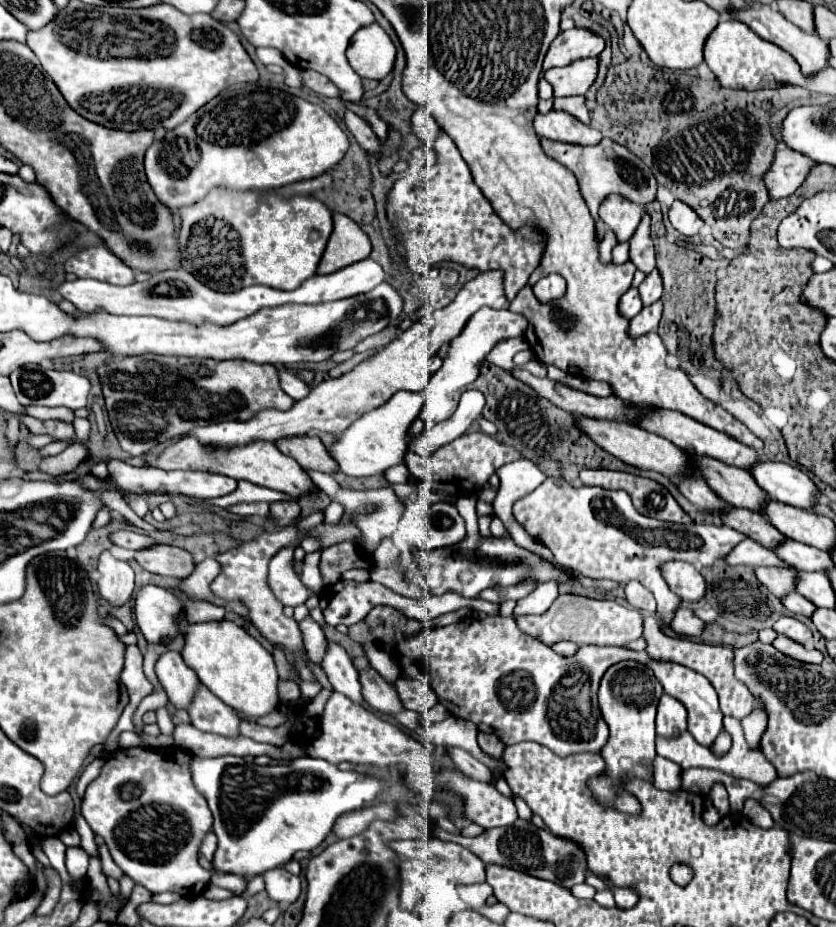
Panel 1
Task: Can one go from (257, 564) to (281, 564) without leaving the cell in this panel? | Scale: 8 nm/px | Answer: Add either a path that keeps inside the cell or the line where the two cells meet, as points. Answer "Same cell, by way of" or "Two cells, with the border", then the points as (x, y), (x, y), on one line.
Two cells, with the border (284, 606), (269, 586), (268, 567), (275, 554), (278, 554), (283, 548), (294, 547), (294, 549)

